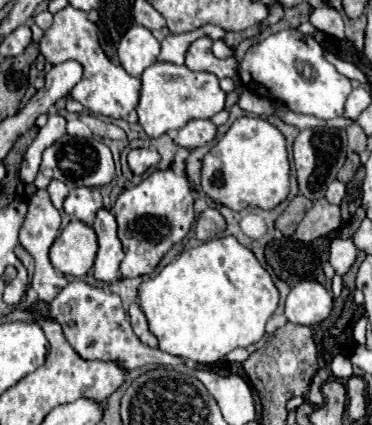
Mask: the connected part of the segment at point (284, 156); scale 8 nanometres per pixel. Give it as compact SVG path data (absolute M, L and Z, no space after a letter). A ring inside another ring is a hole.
M238 117L224 137L204 155L200 183L208 199L232 211L242 211L248 205L274 209L286 199L290 187L290 163L282 133L262 117Z

